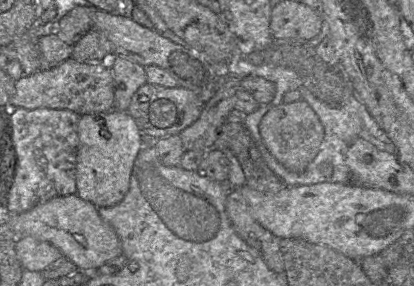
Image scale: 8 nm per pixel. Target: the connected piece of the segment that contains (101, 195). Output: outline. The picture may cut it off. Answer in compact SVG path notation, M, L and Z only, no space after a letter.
M111 110L104 114L84 114L78 122L76 158L76 194L95 207L110 207L120 203L129 189L134 160L143 147L142 136L132 118Z

